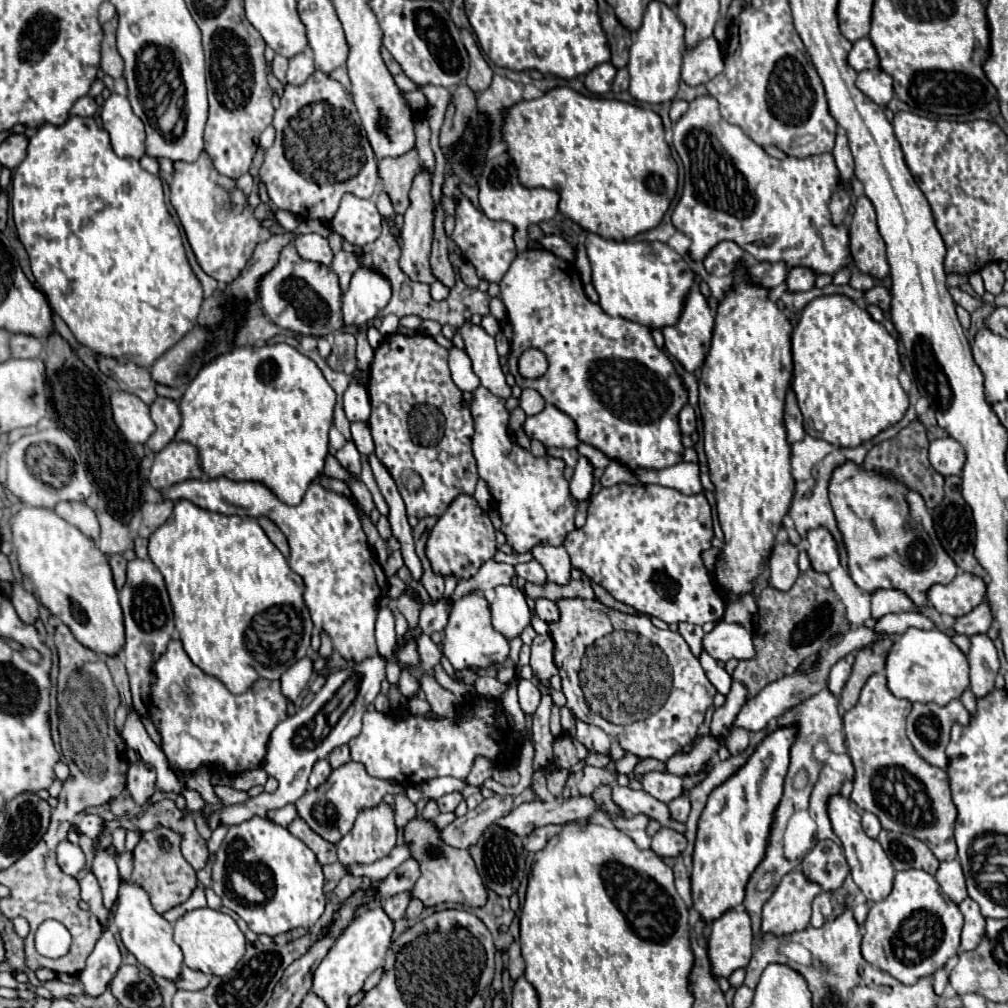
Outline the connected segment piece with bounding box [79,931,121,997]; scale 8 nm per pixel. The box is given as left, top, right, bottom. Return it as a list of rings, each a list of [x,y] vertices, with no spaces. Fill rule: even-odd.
[[[105,931],[101,933],[93,953],[89,955],[85,971],[79,975],[85,993],[91,997],[99,997],[107,989],[119,967],[121,967],[119,947],[113,939],[113,933]]]

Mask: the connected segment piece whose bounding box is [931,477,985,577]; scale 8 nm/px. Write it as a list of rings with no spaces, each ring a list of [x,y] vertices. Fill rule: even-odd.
[[[947,477],[945,479],[945,499],[941,501],[941,505],[937,505],[933,511],[933,523],[935,523],[935,533],[943,545],[943,549],[947,551],[947,555],[957,563],[959,569],[985,577],[985,569],[979,565],[979,561],[973,555],[975,549],[975,523],[973,523],[973,515],[971,515],[971,507],[965,503],[963,495],[961,495],[961,479],[959,477]]]

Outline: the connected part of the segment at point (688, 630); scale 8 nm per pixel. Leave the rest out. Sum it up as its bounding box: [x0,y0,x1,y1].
[679,623,703,657]

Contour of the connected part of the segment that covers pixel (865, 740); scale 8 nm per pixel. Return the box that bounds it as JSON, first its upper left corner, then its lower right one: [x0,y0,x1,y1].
[843,673,957,861]

